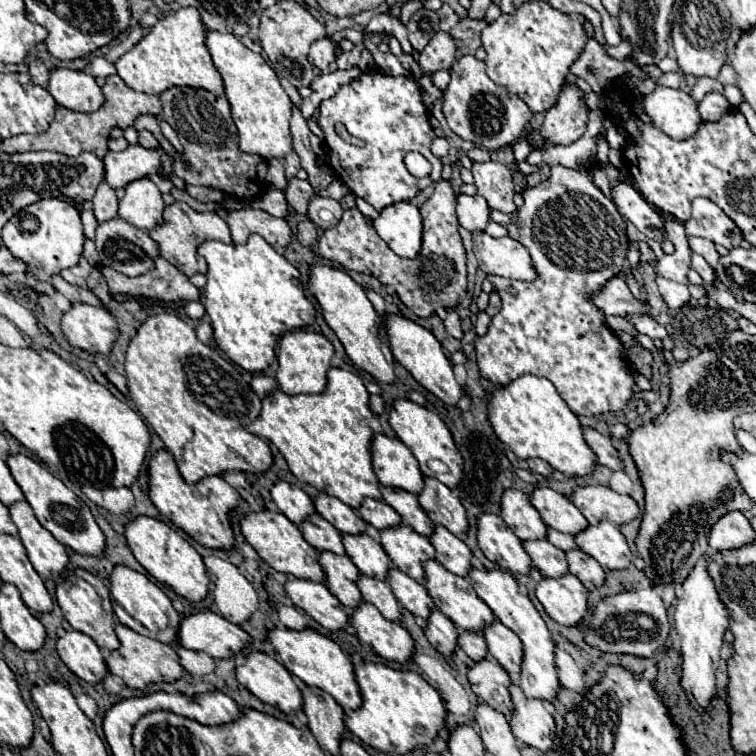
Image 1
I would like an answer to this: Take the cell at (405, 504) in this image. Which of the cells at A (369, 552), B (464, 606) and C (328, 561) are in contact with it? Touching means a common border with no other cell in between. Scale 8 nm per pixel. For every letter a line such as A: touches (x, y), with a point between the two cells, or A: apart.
A: apart
B: apart
C: apart

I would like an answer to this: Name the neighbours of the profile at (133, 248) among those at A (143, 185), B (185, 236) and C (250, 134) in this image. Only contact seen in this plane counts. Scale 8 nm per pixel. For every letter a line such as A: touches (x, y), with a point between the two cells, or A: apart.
A: touches (131, 224)
B: touches (154, 242)
C: apart

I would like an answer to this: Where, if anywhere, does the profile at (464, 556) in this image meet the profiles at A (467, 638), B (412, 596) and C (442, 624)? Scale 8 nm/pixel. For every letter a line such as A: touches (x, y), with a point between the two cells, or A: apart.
A: apart
B: apart
C: apart

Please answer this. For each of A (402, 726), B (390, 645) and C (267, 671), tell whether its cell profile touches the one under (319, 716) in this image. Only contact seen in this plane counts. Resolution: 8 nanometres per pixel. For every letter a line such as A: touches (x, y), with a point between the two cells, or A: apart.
A: touches (344, 723)
B: apart
C: touches (301, 697)

